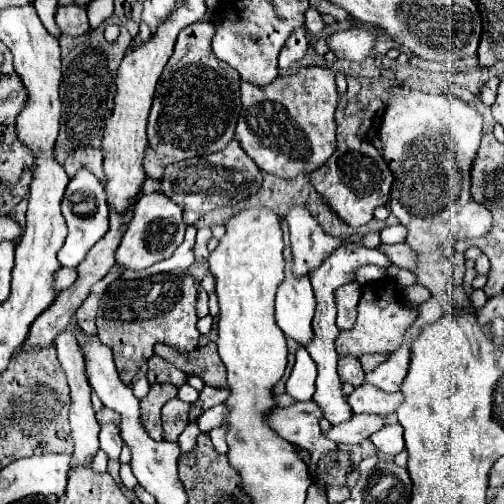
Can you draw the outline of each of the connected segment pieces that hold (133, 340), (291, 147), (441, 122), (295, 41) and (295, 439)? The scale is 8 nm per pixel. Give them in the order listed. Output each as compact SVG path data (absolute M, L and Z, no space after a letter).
M156 273L108 285L98 307L98 339L112 349L118 375L124 383L130 383L152 357L156 343L166 343L180 353L196 349L200 337L196 329L198 293L200 285L188 273Z
M302 67L294 75L278 75L270 85L258 87L242 81L240 87L242 111L238 117L236 135L244 151L256 161L262 171L282 179L320 169L336 149L334 109L338 93L334 73L328 67Z
M390 87L388 101L378 127L378 139L382 141L382 157L392 171L390 209L408 229L406 243L418 253L418 283L428 287L432 295L440 295L444 285L452 283L452 265L444 257L444 249L454 245L456 239L472 239L486 235L492 227L490 211L476 203L470 193L470 171L478 157L480 135L476 135L476 109L474 107L444 107L444 93L424 93L410 87Z
M298 27L298 29L290 35L288 43L282 47L280 57L278 57L278 67L280 67L282 71L288 71L292 65L298 63L298 59L304 57L306 49L308 49L306 29L304 29L304 27Z
M314 401L296 403L292 407L276 407L268 415L268 423L278 435L310 453L308 470L311 475L320 457L337 447L334 442L320 435L320 419L322 409Z

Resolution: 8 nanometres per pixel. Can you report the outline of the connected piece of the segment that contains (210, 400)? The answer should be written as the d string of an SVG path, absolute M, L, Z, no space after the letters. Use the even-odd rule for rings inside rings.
M204 385L204 391L200 393L200 399L190 409L190 421L194 421L196 417L200 417L204 409L210 409L210 407L214 407L218 403L224 403L226 399L228 399L228 389L226 387Z

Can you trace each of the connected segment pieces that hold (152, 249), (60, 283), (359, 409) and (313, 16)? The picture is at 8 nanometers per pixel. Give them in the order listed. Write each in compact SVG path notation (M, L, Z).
M158 191L142 193L134 205L130 227L116 251L116 263L124 269L140 271L162 259L168 259L178 249L186 233L186 223L182 217L184 217L184 209L172 199L168 199L164 193Z
M60 269L60 271L56 273L56 287L58 287L58 289L66 289L66 287L70 287L76 279L78 279L78 271L76 271L76 269Z
M362 383L354 389L352 395L348 395L348 405L352 407L352 413L376 413L376 415L392 415L400 403L402 393L386 393L372 383Z
M308 9L306 11L306 25L304 25L310 33L320 33L324 29L324 21L320 17L320 13L316 13L316 9Z

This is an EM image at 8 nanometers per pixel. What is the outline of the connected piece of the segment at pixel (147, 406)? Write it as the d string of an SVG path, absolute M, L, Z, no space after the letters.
M158 383L158 385L152 385L146 399L140 401L142 423L144 423L146 431L148 431L148 435L152 439L156 439L156 441L164 441L160 411L162 411L164 403L170 401L172 397L176 397L176 395L178 395L178 387L174 387L170 383Z

